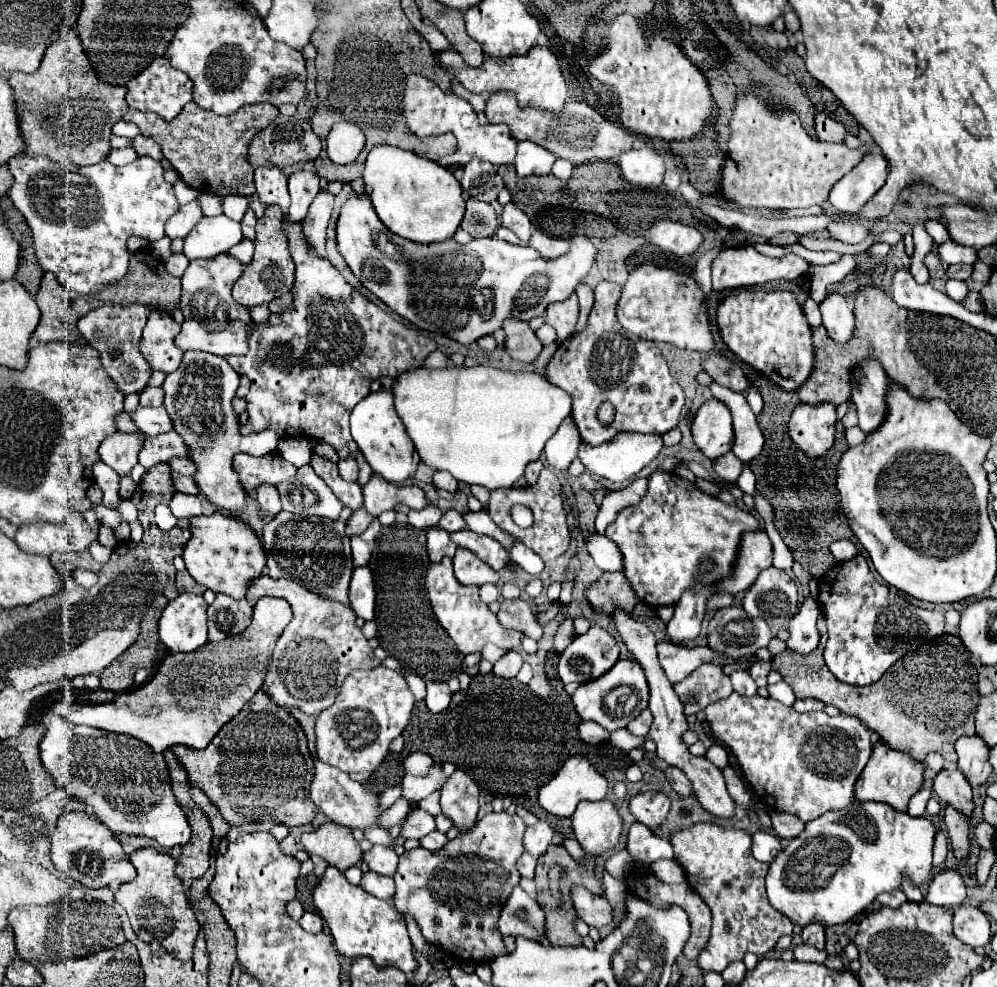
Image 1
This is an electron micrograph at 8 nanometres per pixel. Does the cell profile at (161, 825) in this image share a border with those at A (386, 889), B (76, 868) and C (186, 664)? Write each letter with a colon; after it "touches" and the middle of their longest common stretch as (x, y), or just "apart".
A: apart
B: touches (105, 826)
C: touches (111, 732)

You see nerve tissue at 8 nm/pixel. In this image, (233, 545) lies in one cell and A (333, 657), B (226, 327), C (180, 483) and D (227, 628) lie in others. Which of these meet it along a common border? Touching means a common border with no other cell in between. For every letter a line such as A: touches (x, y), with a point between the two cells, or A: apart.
A: touches (250, 583)
B: apart
C: apart
D: touches (230, 596)

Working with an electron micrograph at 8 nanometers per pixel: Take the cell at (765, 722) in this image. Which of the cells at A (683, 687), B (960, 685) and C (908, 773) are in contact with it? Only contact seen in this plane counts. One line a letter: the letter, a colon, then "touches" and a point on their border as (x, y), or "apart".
A: touches (717, 700)
B: touches (859, 720)
C: touches (861, 772)

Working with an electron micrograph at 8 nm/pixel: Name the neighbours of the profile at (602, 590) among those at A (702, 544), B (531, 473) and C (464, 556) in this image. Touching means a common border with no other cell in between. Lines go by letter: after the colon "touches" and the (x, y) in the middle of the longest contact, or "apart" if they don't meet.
A: touches (631, 586)
B: apart
C: apart

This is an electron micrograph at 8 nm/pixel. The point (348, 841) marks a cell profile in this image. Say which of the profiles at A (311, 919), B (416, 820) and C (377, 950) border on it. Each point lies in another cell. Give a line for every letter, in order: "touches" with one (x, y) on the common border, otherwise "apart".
A: apart
B: apart
C: touches (336, 868)

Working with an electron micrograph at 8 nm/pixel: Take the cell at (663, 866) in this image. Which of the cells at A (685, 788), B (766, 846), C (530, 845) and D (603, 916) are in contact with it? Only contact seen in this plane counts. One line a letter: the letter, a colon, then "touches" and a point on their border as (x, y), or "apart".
A: apart
B: apart
C: apart
D: apart

